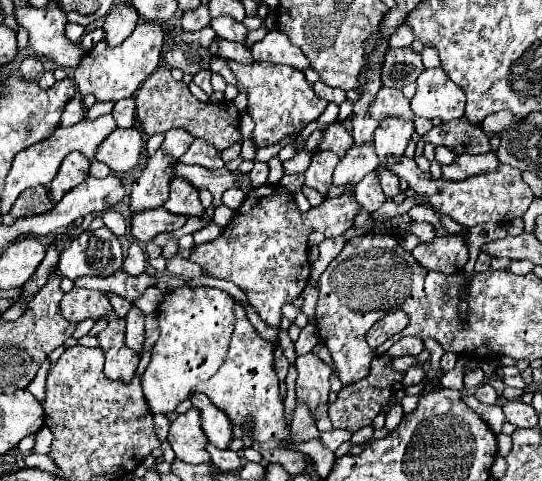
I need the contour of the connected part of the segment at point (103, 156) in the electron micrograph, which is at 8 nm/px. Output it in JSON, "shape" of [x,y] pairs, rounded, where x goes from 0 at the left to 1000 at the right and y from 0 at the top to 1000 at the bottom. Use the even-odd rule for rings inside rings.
{"shape":[[[214,266],[177,316],[177,333],[210,358],[236,358],[255,345],[262,320],[262,283],[251,266]]]}

